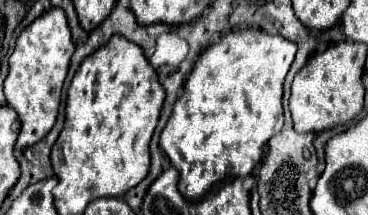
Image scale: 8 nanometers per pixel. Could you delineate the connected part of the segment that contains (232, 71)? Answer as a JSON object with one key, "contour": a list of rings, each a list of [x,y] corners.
{"contour":[[[262,29],[230,31],[200,53],[160,137],[162,151],[180,173],[178,191],[186,199],[202,199],[214,183],[252,173],[264,145],[284,125],[282,85],[294,53],[292,41]]]}

